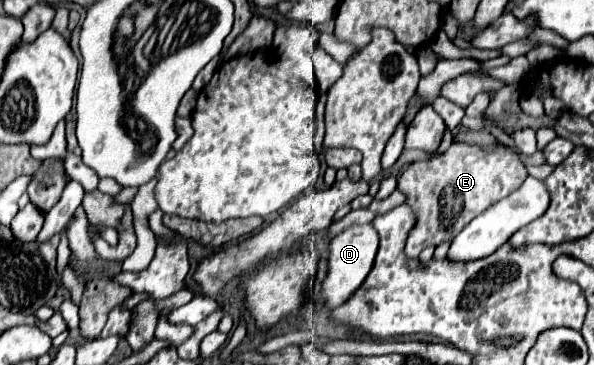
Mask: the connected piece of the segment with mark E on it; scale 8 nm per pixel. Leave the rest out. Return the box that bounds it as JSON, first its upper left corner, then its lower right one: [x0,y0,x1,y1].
[398,144,526,260]

